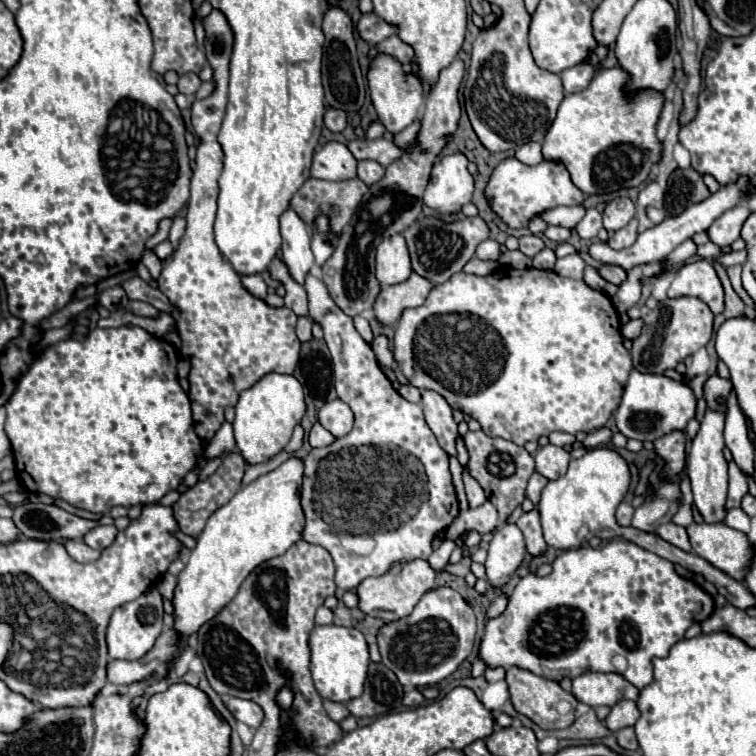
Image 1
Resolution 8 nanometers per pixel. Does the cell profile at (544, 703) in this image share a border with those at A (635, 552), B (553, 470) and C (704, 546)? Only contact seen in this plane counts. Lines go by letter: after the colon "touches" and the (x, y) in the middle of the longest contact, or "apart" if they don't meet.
A: touches (533, 673)
B: apart
C: apart

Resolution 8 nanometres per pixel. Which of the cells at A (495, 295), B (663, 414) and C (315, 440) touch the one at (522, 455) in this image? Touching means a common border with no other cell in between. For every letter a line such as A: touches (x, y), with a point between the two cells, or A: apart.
A: touches (501, 438)
B: apart
C: apart

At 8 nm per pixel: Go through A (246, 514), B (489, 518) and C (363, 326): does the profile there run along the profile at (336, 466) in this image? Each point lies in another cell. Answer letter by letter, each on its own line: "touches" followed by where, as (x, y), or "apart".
A: touches (300, 499)
B: touches (452, 522)
C: touches (359, 333)

